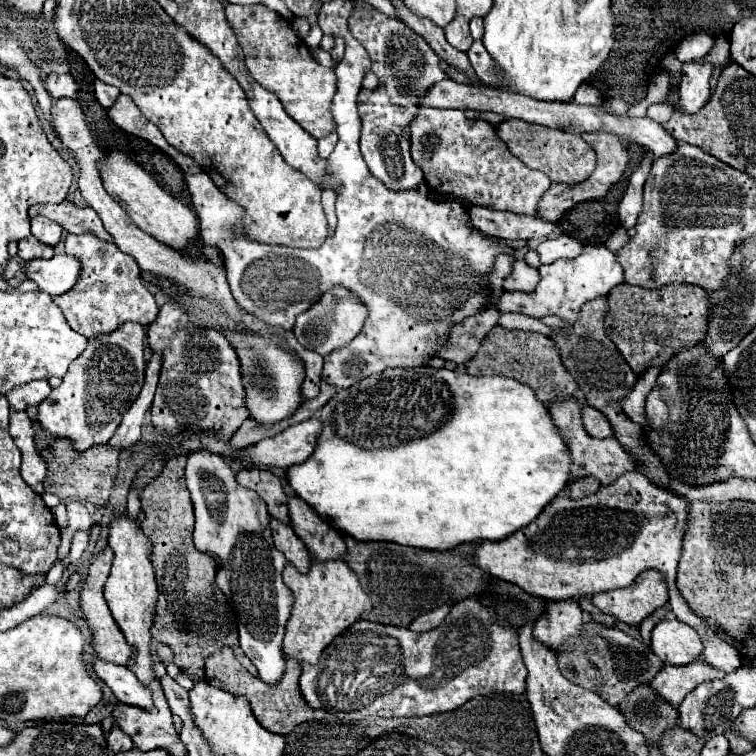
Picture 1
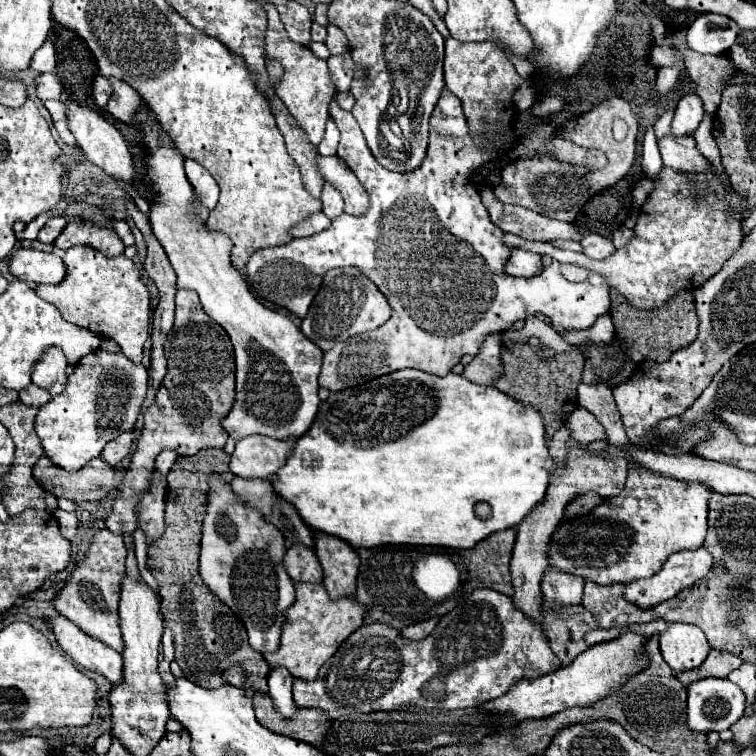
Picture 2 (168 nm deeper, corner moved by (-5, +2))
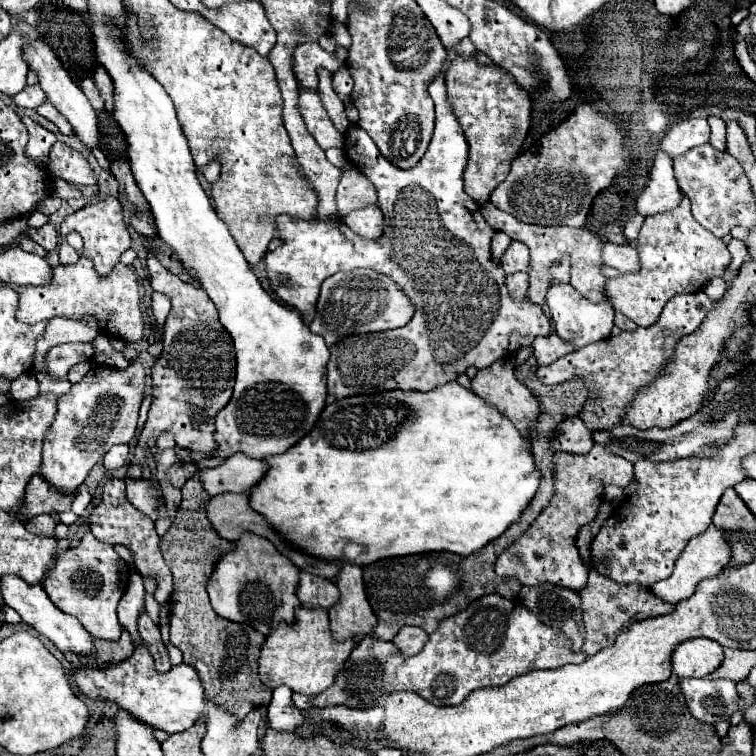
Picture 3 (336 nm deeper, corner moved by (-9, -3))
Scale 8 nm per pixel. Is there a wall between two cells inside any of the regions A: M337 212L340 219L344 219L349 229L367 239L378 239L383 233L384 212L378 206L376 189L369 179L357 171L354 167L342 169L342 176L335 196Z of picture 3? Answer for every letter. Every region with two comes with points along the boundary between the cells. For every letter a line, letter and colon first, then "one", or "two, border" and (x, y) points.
A: two, border (377, 205), (366, 204), (354, 208), (344, 218)

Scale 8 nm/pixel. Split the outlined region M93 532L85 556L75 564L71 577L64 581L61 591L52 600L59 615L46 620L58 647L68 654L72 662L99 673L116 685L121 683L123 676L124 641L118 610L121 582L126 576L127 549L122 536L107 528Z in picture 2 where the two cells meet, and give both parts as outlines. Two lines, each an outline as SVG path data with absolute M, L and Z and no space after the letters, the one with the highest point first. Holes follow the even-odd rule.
M107 528L93 532L91 545L85 551L85 556L75 564L71 577L64 581L52 604L60 615L73 621L82 631L122 653L124 641L118 610L121 582L126 576L127 549L122 536L115 535Z
M63 615L46 618L58 647L68 654L72 662L106 677L112 685L121 683L123 676L122 653L113 650L99 639L82 631Z

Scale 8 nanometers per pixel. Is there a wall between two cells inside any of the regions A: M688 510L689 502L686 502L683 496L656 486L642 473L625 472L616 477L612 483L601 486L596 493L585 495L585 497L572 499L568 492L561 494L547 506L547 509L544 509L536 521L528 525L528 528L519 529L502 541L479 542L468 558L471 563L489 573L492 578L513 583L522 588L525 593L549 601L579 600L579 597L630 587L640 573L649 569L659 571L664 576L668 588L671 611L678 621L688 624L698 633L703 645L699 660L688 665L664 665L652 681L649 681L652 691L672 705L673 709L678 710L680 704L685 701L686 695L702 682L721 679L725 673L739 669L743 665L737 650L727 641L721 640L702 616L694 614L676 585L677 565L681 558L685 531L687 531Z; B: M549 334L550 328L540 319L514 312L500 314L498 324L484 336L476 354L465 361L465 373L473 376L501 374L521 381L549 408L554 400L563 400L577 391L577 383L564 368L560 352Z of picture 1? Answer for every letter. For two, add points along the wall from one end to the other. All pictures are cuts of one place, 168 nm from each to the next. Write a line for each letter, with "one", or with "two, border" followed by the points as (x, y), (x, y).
A: two, border (698, 660), (703, 660), (725, 672)
B: two, border (497, 325), (503, 325), (510, 329), (520, 328), (539, 331), (548, 336)

